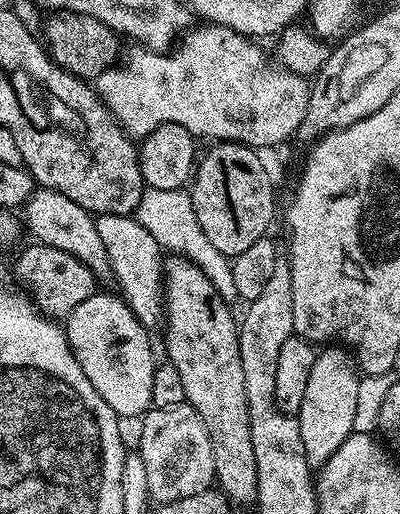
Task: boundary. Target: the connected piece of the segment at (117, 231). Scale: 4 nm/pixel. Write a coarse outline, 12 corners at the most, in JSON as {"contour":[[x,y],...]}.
{"contour":[[134,216],[95,217],[110,276],[149,331],[165,321],[164,250]]}

